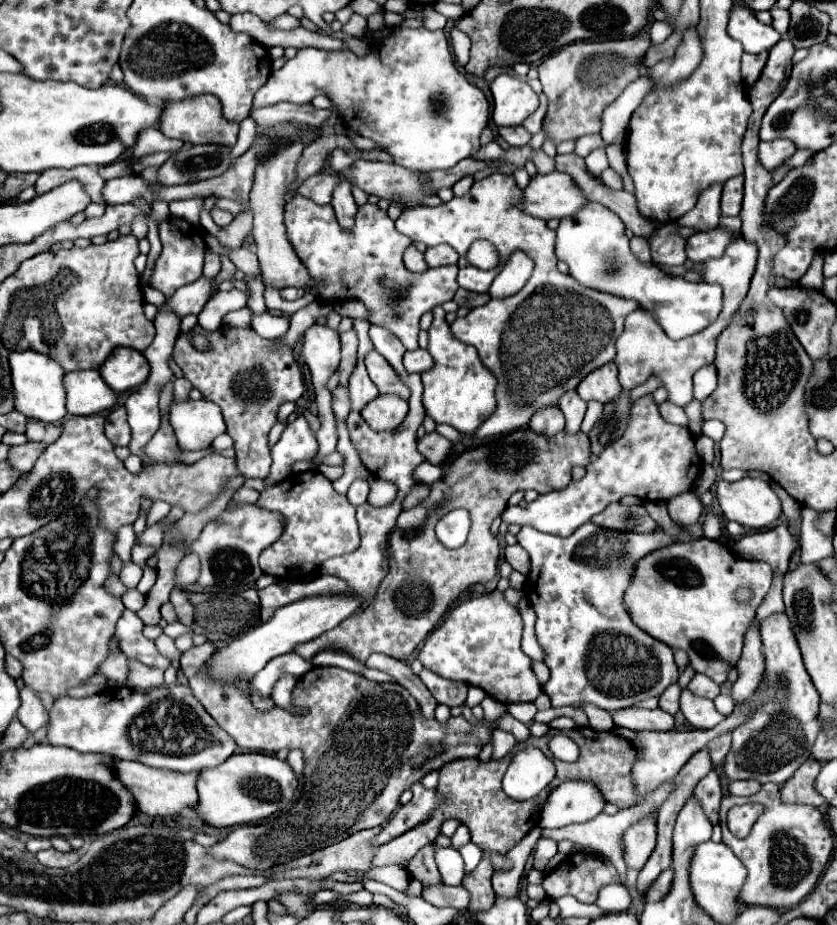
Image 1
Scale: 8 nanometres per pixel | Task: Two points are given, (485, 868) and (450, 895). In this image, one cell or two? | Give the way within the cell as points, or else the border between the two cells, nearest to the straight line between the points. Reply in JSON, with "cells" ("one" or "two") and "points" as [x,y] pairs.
{"cells":"two","points":[[462,885],[470,892],[471,895],[468,909]]}

